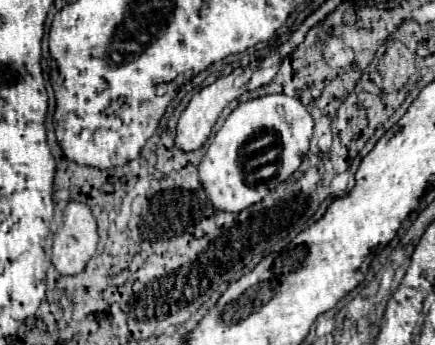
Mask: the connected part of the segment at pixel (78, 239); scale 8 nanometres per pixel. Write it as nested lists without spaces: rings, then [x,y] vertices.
[[[70,201],[60,229],[54,233],[52,263],[62,275],[78,275],[96,253],[96,219],[88,205]]]

